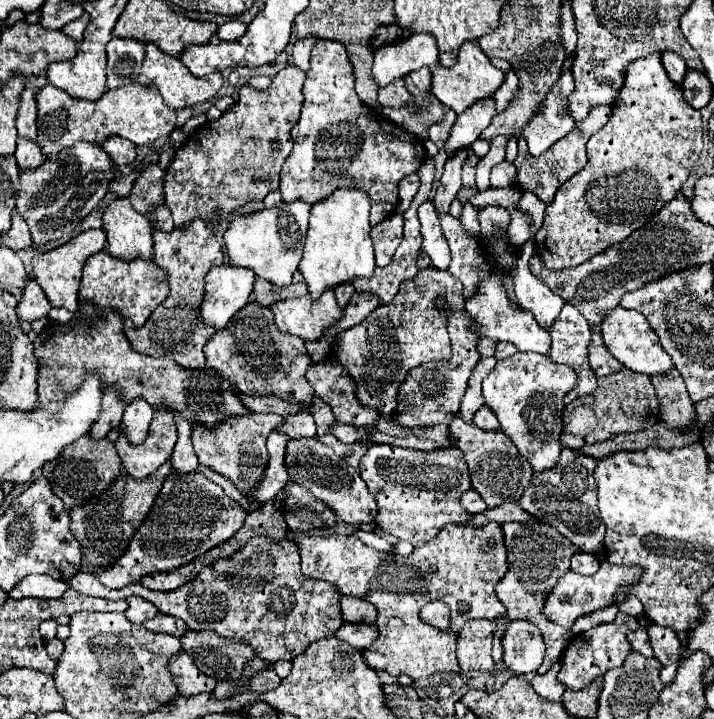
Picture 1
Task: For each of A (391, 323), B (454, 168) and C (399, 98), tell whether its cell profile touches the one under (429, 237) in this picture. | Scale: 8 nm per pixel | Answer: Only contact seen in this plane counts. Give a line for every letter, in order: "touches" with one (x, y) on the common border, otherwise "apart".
A: touches (438, 268)
B: touches (434, 208)
C: apart

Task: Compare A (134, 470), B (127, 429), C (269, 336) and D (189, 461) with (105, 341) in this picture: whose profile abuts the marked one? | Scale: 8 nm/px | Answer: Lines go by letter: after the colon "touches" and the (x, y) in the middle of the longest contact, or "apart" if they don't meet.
A: touches (164, 409)
B: touches (143, 399)
C: touches (226, 378)
D: touches (183, 418)

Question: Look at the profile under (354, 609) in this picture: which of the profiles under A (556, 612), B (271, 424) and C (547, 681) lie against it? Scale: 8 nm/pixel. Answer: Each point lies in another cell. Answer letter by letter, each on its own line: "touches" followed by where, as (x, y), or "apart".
A: apart
B: apart
C: apart

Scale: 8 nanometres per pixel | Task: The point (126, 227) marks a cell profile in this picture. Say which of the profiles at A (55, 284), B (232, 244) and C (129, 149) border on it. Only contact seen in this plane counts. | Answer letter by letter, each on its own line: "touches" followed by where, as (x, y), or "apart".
A: touches (106, 237)
B: apart
C: apart

